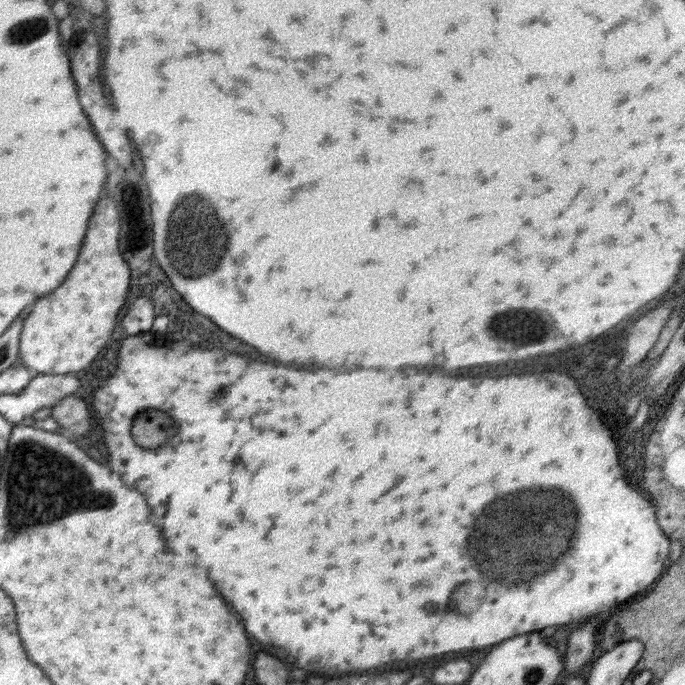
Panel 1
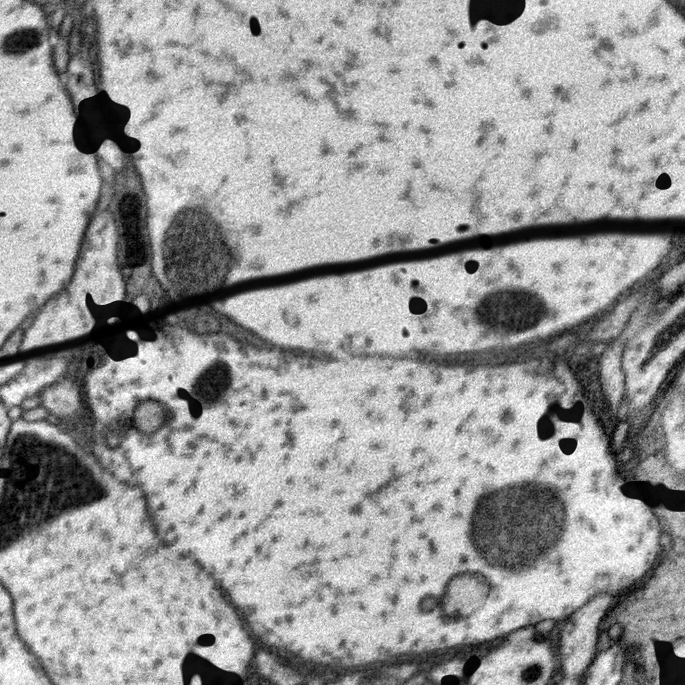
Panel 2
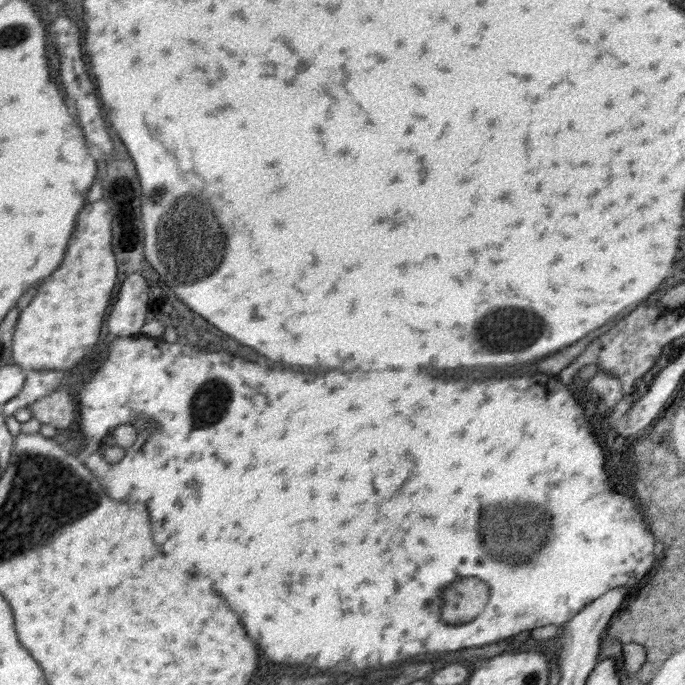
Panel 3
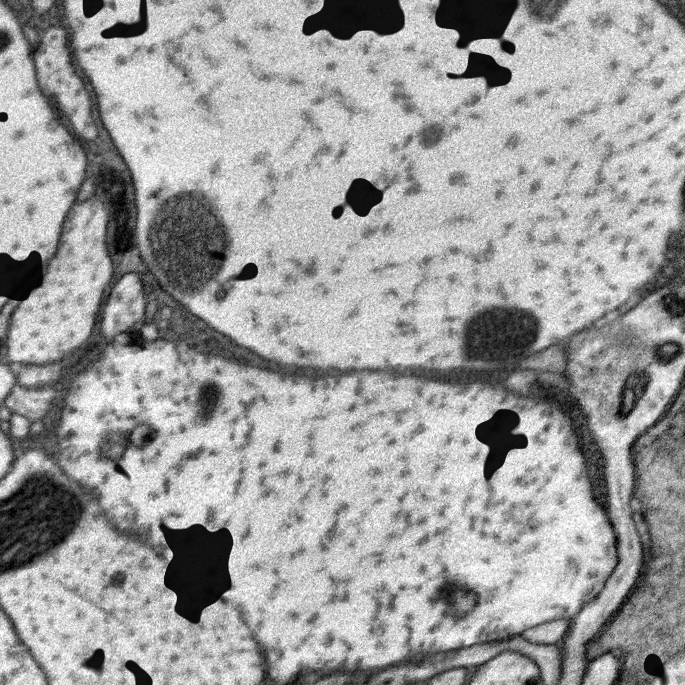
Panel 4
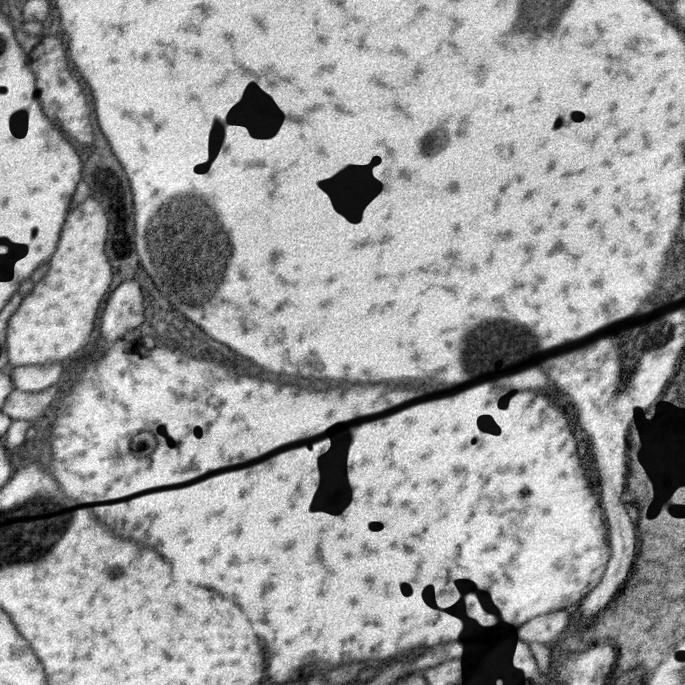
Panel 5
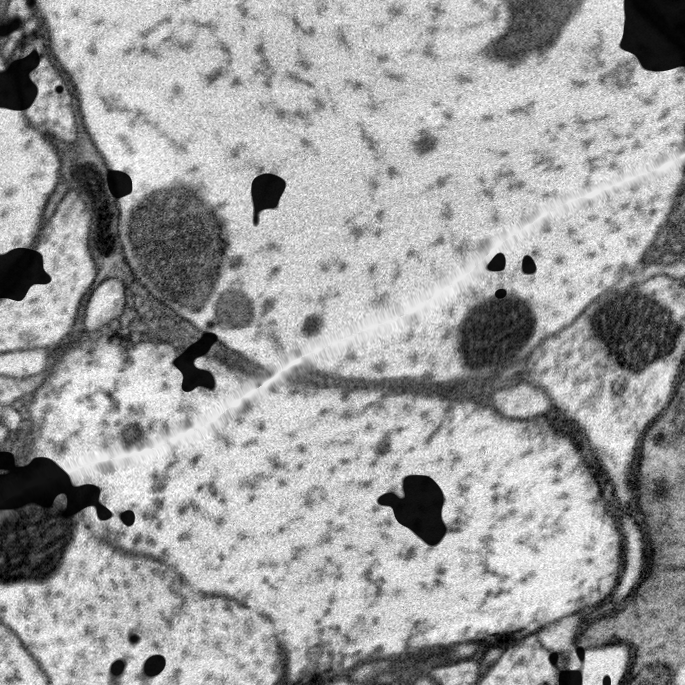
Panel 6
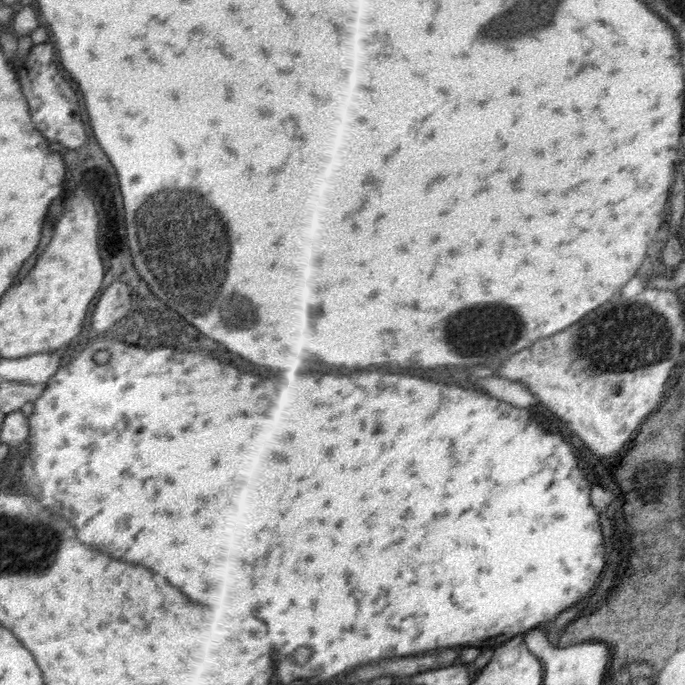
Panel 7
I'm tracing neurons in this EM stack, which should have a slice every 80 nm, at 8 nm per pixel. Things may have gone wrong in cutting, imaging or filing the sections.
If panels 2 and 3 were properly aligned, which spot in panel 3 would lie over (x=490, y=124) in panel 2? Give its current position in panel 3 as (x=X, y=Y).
(x=488, y=110)

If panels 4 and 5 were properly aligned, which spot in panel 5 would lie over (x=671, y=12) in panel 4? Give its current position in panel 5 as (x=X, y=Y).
(x=672, y=15)

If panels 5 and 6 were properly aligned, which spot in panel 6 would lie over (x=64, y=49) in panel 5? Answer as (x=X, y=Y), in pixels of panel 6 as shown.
(x=51, y=45)

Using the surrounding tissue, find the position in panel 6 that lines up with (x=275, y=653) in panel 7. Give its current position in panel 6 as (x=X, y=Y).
(x=288, y=652)

